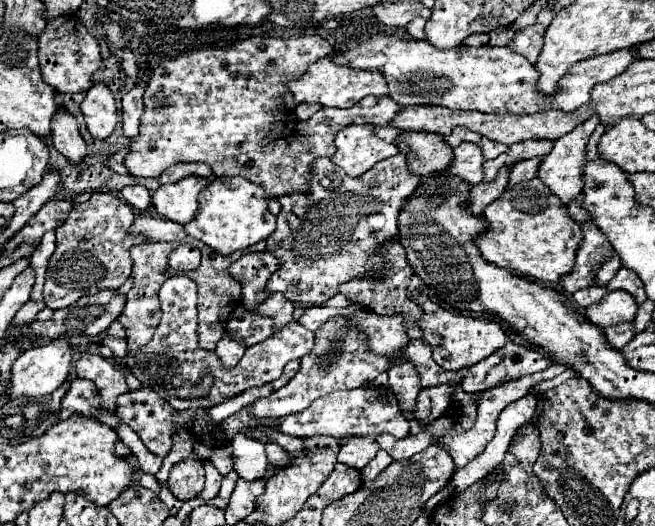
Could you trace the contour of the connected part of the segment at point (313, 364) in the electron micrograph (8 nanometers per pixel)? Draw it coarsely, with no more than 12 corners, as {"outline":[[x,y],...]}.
{"outline":[[334,316],[298,374],[250,414],[282,418],[392,368]]}

